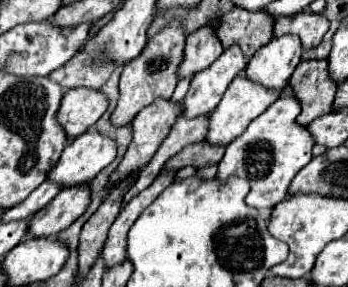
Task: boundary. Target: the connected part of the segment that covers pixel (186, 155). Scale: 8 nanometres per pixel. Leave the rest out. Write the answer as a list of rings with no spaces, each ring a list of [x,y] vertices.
[[[206,140],[190,144],[178,156],[170,158],[162,172],[166,172],[166,170],[180,170],[184,166],[202,168],[206,164],[218,164],[222,160],[222,156],[224,156],[224,150],[226,150],[226,146],[214,146],[214,144],[206,142]]]

